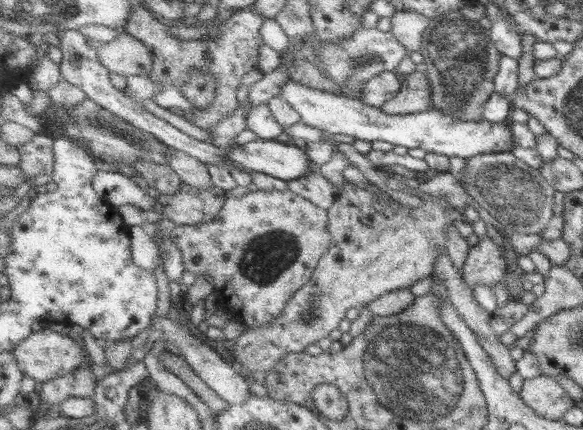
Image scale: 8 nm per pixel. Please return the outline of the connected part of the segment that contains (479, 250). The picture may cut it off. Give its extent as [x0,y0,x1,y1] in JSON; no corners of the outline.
[463,237,506,287]

